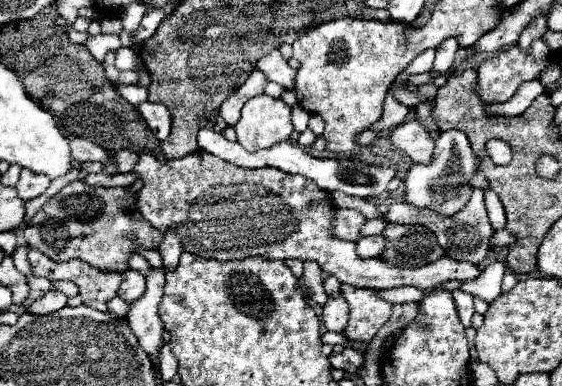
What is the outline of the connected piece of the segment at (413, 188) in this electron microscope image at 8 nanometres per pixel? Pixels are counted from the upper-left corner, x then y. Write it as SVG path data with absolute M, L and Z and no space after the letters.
M451 129L451 131L441 133L437 143L435 143L435 153L433 155L435 155L433 163L429 163L429 165L413 163L409 167L407 177L405 177L407 203L413 203L415 207L429 207L429 209L441 211L443 215L451 215L465 205L465 199L453 199L453 191L445 191L445 189L455 189L459 185L467 185L469 179L475 173L477 157L471 151L467 135L459 129Z

